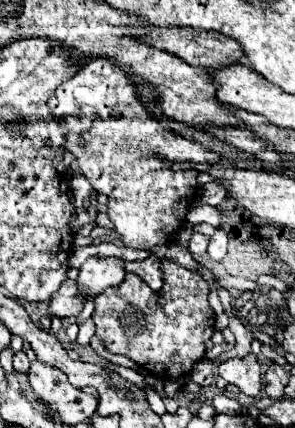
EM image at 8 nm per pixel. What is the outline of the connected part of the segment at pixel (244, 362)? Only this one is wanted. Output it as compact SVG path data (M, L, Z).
M247 355L243 359L231 357L219 363L219 375L227 381L237 385L245 395L257 397L261 391L261 367L255 355Z

